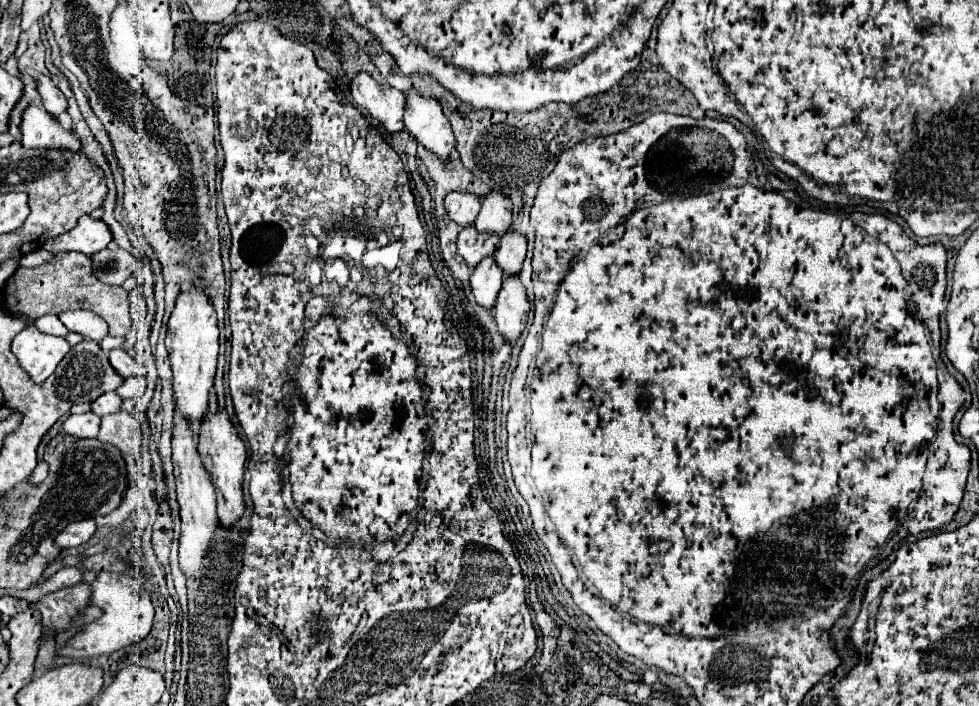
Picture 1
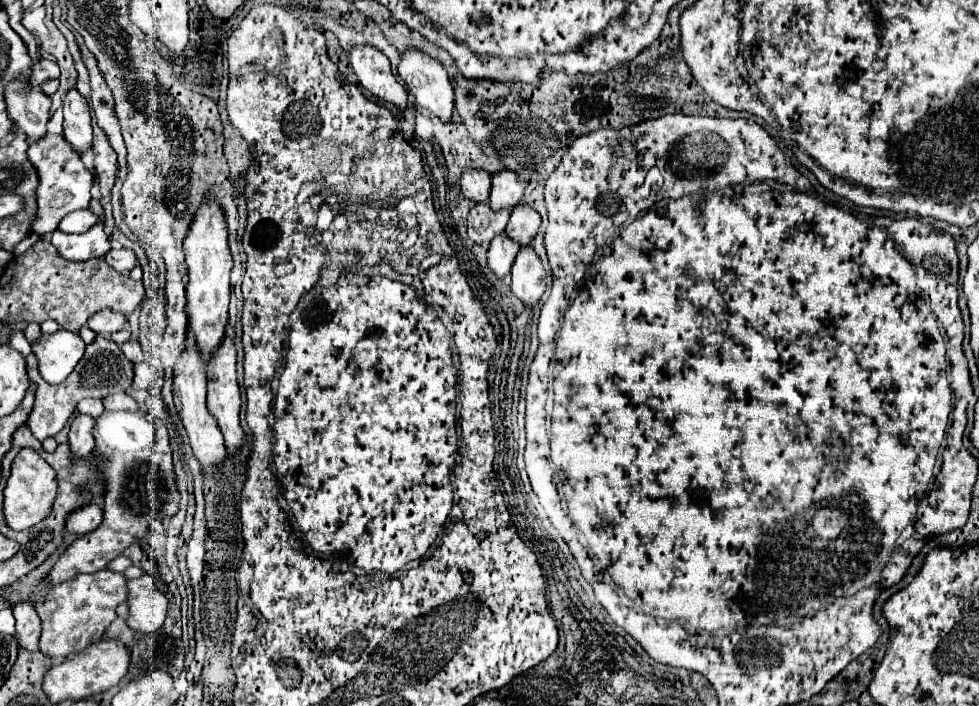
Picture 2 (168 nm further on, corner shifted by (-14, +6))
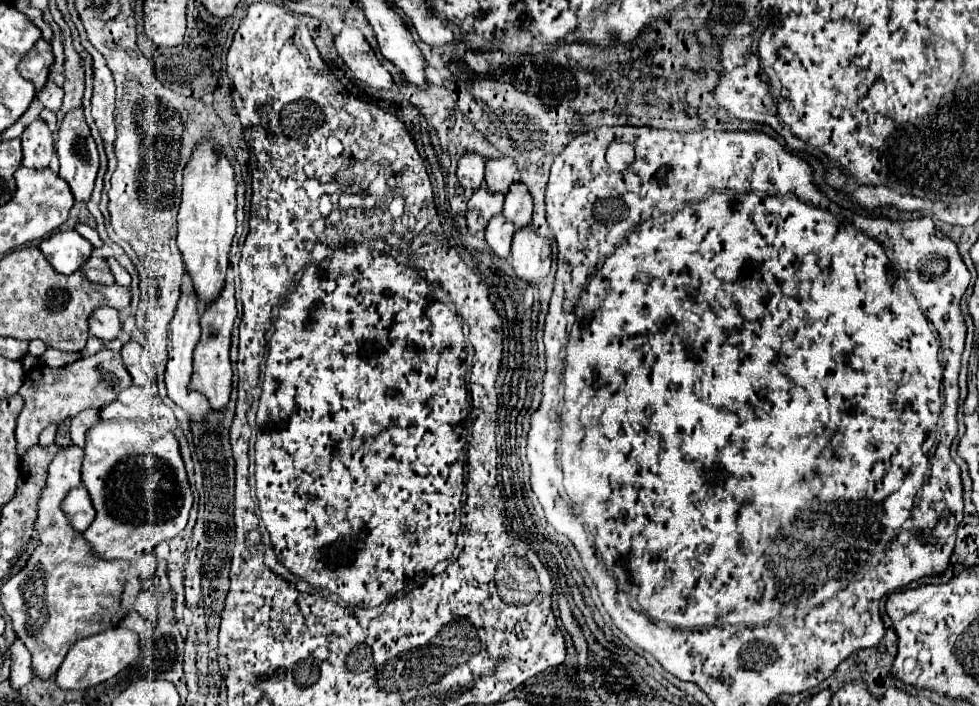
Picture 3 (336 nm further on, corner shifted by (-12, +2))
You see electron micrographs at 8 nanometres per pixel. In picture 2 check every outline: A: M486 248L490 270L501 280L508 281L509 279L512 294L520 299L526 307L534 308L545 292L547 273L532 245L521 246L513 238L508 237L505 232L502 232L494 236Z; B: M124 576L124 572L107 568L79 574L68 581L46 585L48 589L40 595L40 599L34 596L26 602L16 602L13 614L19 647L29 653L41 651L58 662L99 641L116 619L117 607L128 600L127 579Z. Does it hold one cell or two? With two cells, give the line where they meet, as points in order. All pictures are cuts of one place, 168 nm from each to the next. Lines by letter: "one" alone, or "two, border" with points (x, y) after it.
A: two, border (521, 246), (510, 265), (509, 279)
B: two, border (31, 600), (30, 603), (40, 622), (38, 634), (39, 650)

